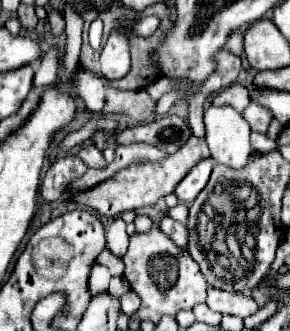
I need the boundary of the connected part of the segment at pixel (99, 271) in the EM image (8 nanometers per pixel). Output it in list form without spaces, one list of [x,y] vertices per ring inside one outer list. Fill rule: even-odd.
[[[94,265],[89,276],[91,293],[95,295],[97,291],[105,291],[105,289],[109,287],[111,278],[111,274],[107,267],[103,267],[103,265]]]

